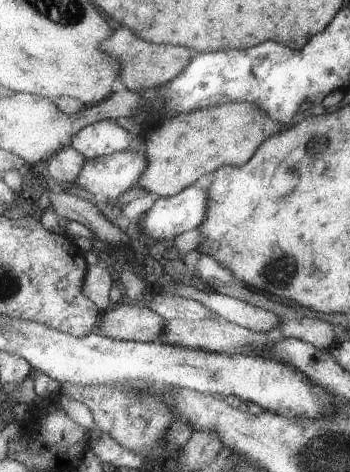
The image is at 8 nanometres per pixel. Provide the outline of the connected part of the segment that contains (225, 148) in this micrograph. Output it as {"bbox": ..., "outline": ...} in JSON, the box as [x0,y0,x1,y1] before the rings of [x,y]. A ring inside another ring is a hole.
{"bbox":[139,102,285,198],"outline":[[[242,102],[217,105],[208,109],[197,109],[180,114],[170,121],[159,123],[155,130],[149,131],[140,141],[148,158],[148,167],[143,177],[139,177],[139,186],[158,198],[175,196],[191,187],[199,177],[214,174],[224,166],[245,166],[258,153],[265,141],[282,133],[285,126],[271,117],[257,102]]]}

